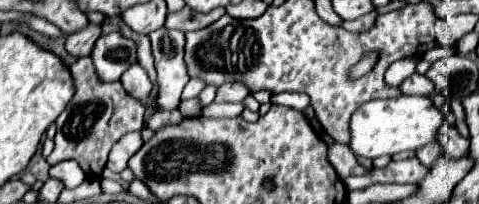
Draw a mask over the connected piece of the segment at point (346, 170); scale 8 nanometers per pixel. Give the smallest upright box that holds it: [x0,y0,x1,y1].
[327,142,367,178]

